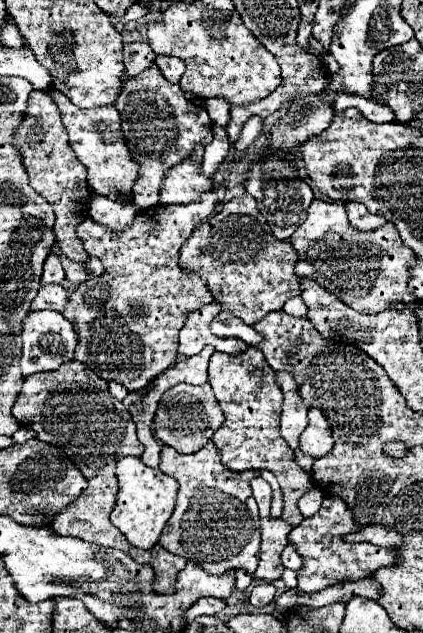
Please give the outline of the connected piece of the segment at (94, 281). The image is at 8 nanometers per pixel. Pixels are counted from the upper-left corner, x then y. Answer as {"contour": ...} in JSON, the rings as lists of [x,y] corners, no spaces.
{"contour":[[[211,191],[205,193],[195,203],[157,205],[139,211],[135,215],[135,223],[131,223],[127,231],[121,231],[121,235],[115,235],[109,227],[101,227],[89,215],[83,219],[83,223],[79,223],[77,235],[87,255],[101,259],[105,271],[99,277],[91,277],[83,281],[71,293],[67,307],[63,311],[63,315],[73,323],[77,331],[77,339],[79,339],[75,347],[77,361],[91,367],[91,371],[95,371],[105,381],[119,381],[129,391],[143,389],[147,383],[151,383],[157,375],[161,375],[165,369],[169,369],[175,363],[177,337],[179,337],[179,329],[185,323],[187,311],[193,311],[195,307],[205,307],[213,301],[203,279],[181,271],[179,249],[185,243],[185,239],[193,233],[193,229],[213,213],[215,203],[217,203],[217,195]]]}

